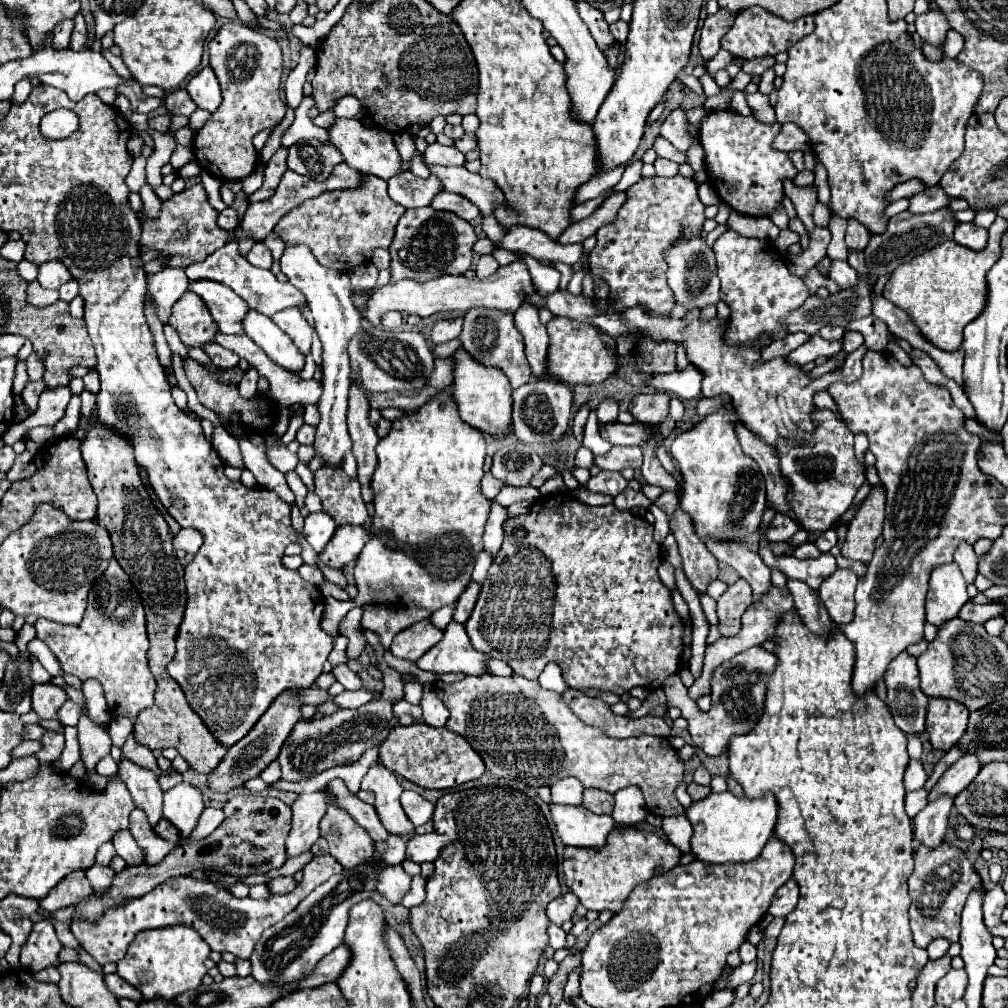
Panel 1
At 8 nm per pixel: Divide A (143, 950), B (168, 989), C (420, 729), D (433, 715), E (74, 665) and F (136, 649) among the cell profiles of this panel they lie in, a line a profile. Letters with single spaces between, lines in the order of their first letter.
A B
C
D
E F

